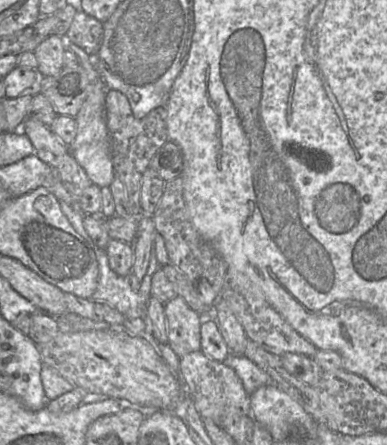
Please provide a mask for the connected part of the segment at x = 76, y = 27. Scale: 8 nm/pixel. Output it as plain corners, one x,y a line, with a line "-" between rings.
79,10
66,36
75,46
84,50
89,56
95,57
103,39
103,23

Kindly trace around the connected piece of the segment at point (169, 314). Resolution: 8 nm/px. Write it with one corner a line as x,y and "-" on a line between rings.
179,296
164,304
167,344
180,358
201,350
201,323
203,316
194,311

